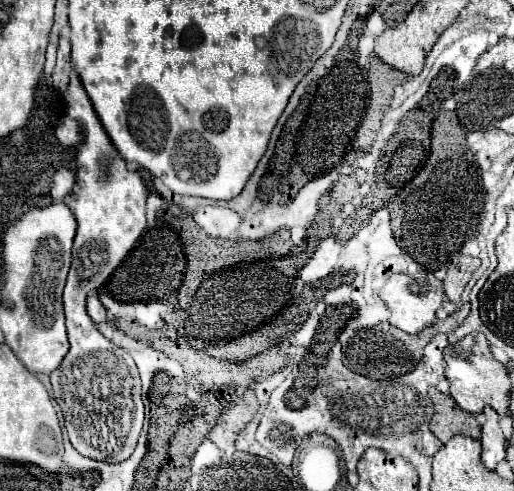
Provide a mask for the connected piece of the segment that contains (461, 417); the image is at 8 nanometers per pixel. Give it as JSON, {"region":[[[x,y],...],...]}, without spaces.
{"region":[[[429,388],[429,398],[435,404],[435,416],[431,420],[431,432],[445,444],[449,438],[457,434],[465,434],[469,438],[481,438],[481,426],[475,416],[461,410],[451,396],[441,394],[435,388]]]}

